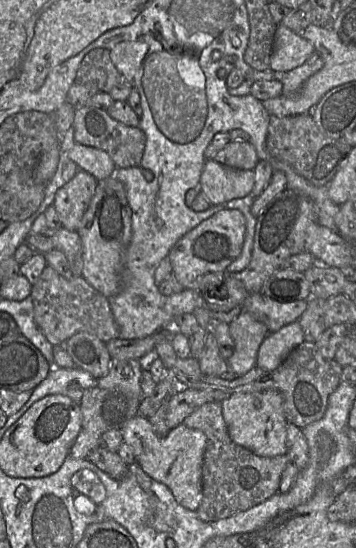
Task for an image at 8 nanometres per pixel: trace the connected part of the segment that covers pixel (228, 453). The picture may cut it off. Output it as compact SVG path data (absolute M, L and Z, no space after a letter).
M221 402L203 404L183 423L188 428L202 431L206 436L202 465L203 498L196 510L202 521L209 523L232 517L278 493L288 455L262 457L236 444L229 435L222 415Z

